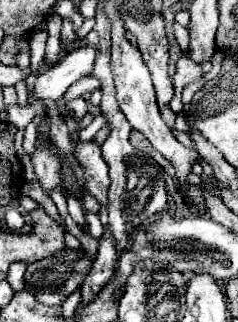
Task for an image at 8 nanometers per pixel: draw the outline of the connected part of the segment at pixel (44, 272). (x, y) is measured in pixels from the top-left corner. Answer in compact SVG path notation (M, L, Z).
M64 248L64 250L60 250L58 254L50 256L50 258L42 258L42 260L38 260L38 262L28 264L26 276L24 276L26 290L30 290L30 294L34 294L40 302L44 302L44 304L48 304L48 306L58 306L58 304L62 304L74 290L78 290L78 288L82 286L86 274L90 272L90 266L92 266L92 260L90 260L90 256L86 254L84 248L80 248L80 250Z

